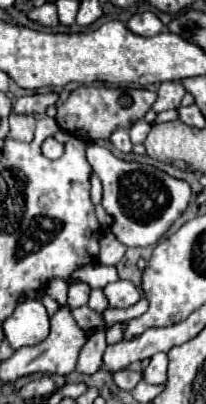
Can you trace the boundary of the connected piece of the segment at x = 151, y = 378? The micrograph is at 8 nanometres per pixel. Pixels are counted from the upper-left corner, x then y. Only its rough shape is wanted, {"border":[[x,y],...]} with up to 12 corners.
{"border":[[167,355],[151,357],[143,379],[151,385],[167,381]]}

